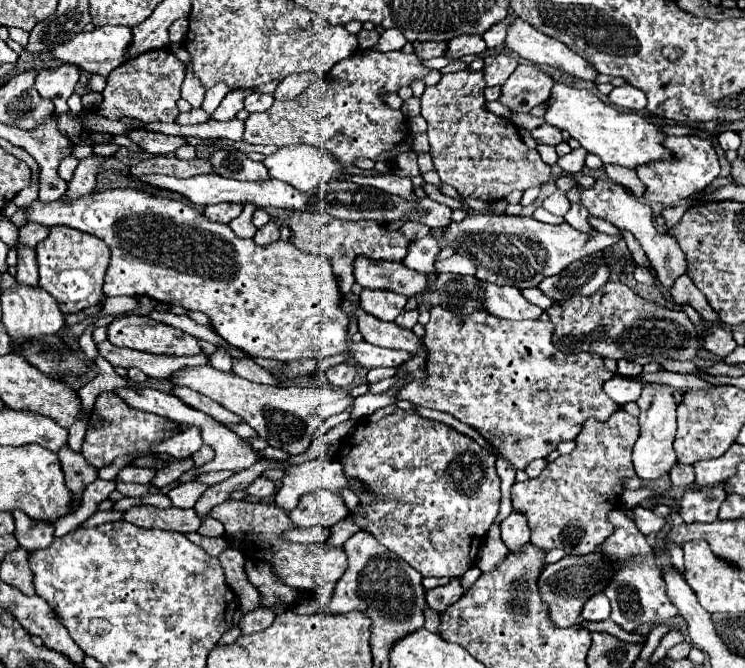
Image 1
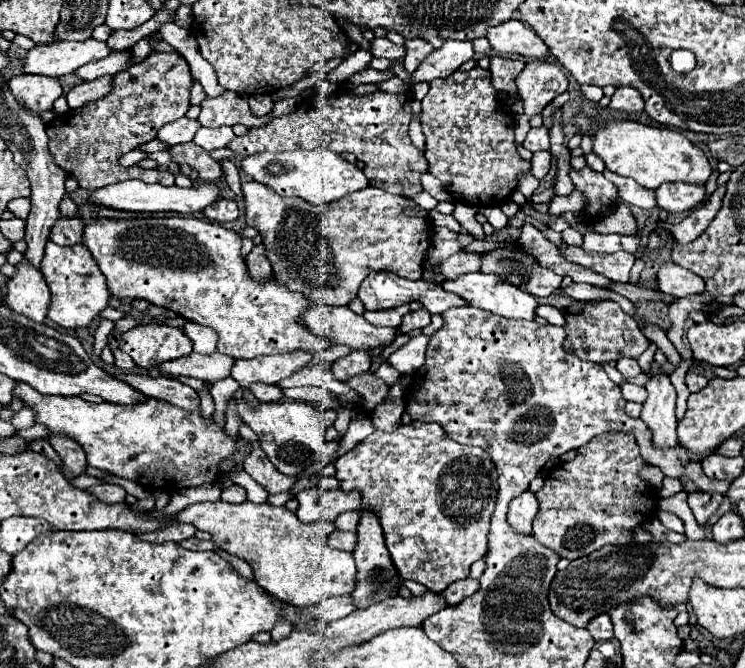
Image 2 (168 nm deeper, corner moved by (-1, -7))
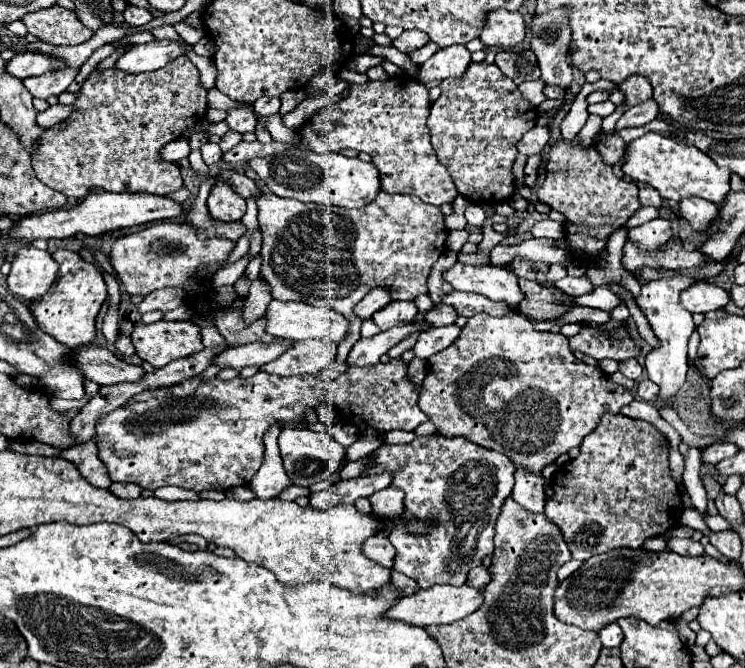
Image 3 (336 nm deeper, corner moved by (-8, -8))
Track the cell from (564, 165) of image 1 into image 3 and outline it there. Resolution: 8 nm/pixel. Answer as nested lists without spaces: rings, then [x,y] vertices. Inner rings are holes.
[[[648,99],[632,109],[628,109],[616,123],[616,131],[622,129],[630,129],[630,127],[644,127],[646,123],[650,123],[652,119],[656,119],[658,115],[658,105],[654,99]]]

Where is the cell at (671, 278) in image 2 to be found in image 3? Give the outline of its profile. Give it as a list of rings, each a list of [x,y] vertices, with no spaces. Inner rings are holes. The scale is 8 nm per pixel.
[[[696,281],[688,289],[684,289],[684,293],[680,293],[680,305],[690,313],[708,313],[714,309],[722,309],[726,303],[726,291],[708,281]]]

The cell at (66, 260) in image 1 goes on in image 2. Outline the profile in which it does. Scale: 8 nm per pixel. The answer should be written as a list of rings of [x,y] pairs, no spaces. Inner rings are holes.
[[[49,242],[45,246],[41,272],[51,290],[47,318],[51,322],[55,322],[57,326],[61,326],[65,330],[87,326],[101,310],[107,308],[107,300],[111,294],[107,290],[105,276],[99,270],[93,256],[89,256],[89,250],[83,244],[77,244],[77,248],[69,248],[69,246],[57,246],[57,244]]]

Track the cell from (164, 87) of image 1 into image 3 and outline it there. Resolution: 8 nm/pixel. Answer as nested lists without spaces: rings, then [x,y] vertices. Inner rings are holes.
[[[180,55],[162,69],[138,75],[128,75],[118,69],[106,69],[102,73],[94,71],[78,91],[74,107],[76,111],[68,119],[56,123],[52,129],[46,129],[40,139],[32,167],[42,183],[64,193],[66,197],[76,199],[86,197],[94,189],[114,193],[146,191],[158,195],[168,195],[182,189],[180,169],[174,163],[158,159],[158,149],[168,141],[178,139],[188,125],[202,121],[206,113],[206,91],[198,81],[198,69],[188,57]]]

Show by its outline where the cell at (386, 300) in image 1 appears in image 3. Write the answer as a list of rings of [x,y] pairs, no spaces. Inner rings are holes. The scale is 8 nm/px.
[[[392,301],[388,303],[384,309],[376,311],[372,315],[372,321],[380,327],[380,331],[388,331],[390,327],[400,327],[400,325],[408,325],[416,319],[418,309],[414,305],[414,301]]]

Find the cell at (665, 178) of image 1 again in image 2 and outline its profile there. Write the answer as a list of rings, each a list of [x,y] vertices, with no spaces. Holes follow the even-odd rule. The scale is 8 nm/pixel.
[[[663,184],[655,194],[659,208],[665,208],[667,212],[687,212],[697,208],[705,200],[705,188],[697,188],[695,184]]]

